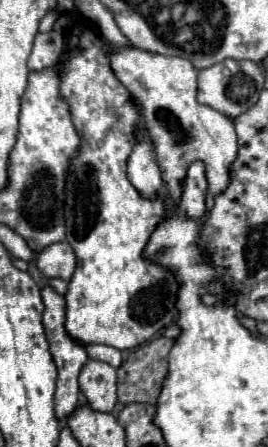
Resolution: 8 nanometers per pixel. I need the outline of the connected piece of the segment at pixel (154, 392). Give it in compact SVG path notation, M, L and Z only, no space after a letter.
M161 335L153 341L149 341L147 345L141 345L139 349L131 351L127 361L123 361L123 365L117 369L117 397L123 405L129 405L129 403L157 403L159 401L159 393L161 393L163 383L169 375L167 355L169 355L173 345L175 345L175 339L169 339L169 337Z

